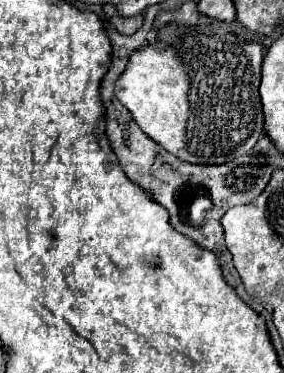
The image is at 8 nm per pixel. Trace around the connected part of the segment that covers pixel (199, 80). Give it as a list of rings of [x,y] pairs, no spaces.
[[[211,19],[211,23],[207,25],[175,25],[175,23],[167,23],[163,25],[159,31],[155,31],[149,39],[149,43],[141,49],[137,49],[129,61],[125,71],[121,73],[121,77],[115,83],[115,95],[121,101],[121,105],[131,113],[133,121],[143,129],[145,135],[149,135],[153,141],[157,141],[163,149],[167,149],[169,153],[173,153],[177,159],[187,161],[187,163],[227,163],[233,161],[241,155],[245,155],[259,139],[259,135],[263,133],[263,109],[261,109],[261,99],[259,99],[259,79],[261,79],[261,61],[263,61],[263,45],[259,41],[247,41],[241,39],[237,33],[229,31],[225,27],[225,23]]]

